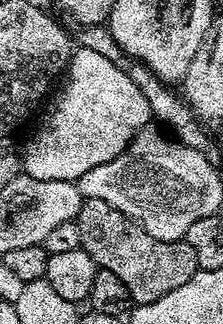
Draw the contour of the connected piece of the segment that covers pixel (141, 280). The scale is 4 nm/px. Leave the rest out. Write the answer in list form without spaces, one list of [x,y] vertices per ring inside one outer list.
[[[84,199],[79,216],[73,222],[79,230],[83,251],[93,257],[96,268],[109,269],[109,273],[125,281],[125,289],[129,289],[132,304],[157,301],[165,293],[185,285],[189,277],[201,270],[197,253],[193,253],[193,245],[185,241],[157,241],[145,233],[140,223],[133,222],[125,217],[125,213],[113,209],[113,205],[105,205],[105,201]]]

